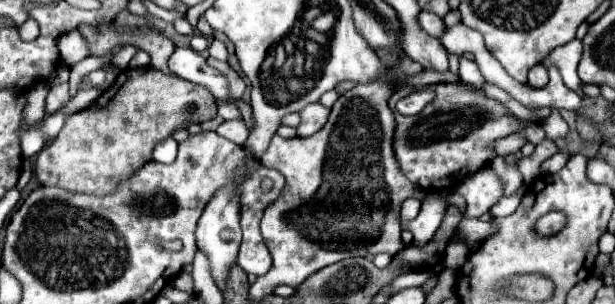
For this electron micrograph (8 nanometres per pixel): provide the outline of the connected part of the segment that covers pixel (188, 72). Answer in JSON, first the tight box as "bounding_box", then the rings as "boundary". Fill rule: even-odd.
{"bounding_box":[168,48,230,100],"boundary":[[[176,48],[174,54],[168,58],[168,70],[184,80],[206,86],[214,94],[214,98],[230,100],[230,86],[226,76],[208,66],[206,58],[192,48]]]}

